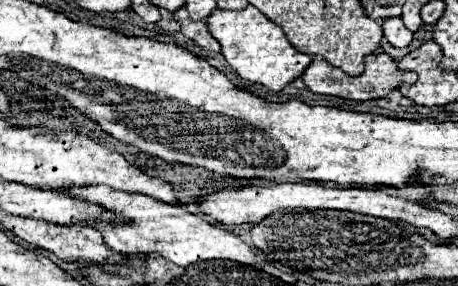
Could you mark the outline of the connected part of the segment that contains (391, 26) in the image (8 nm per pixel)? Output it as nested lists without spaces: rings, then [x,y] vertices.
[[[399,18],[383,20],[383,36],[395,48],[405,48],[413,40],[413,32],[407,30]]]

